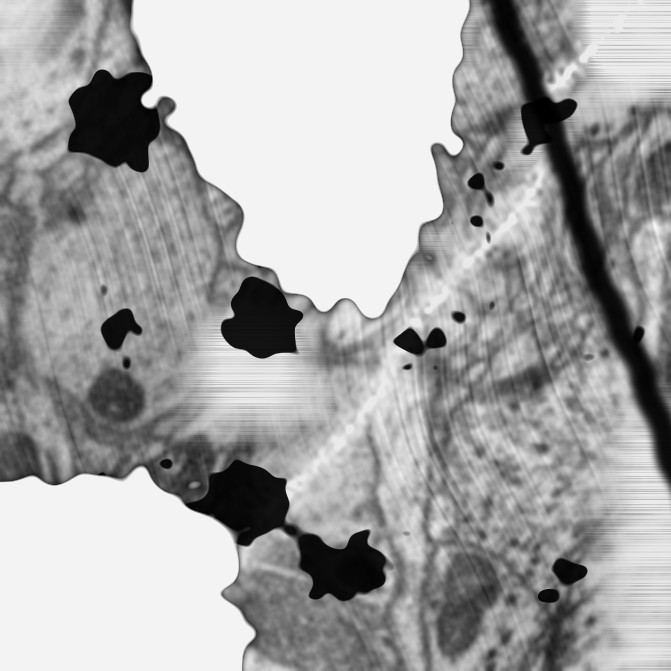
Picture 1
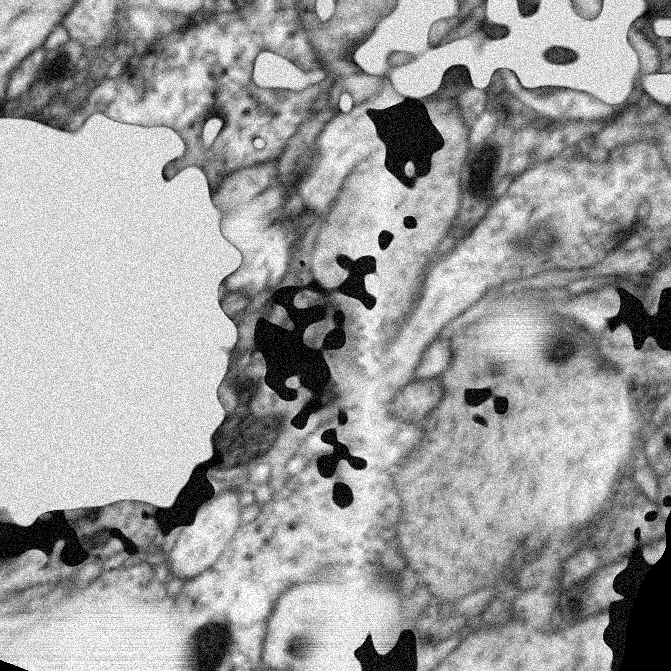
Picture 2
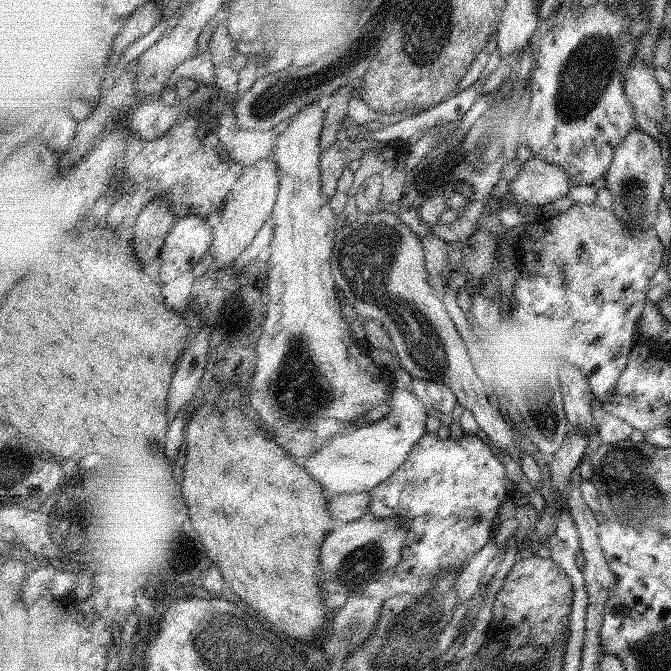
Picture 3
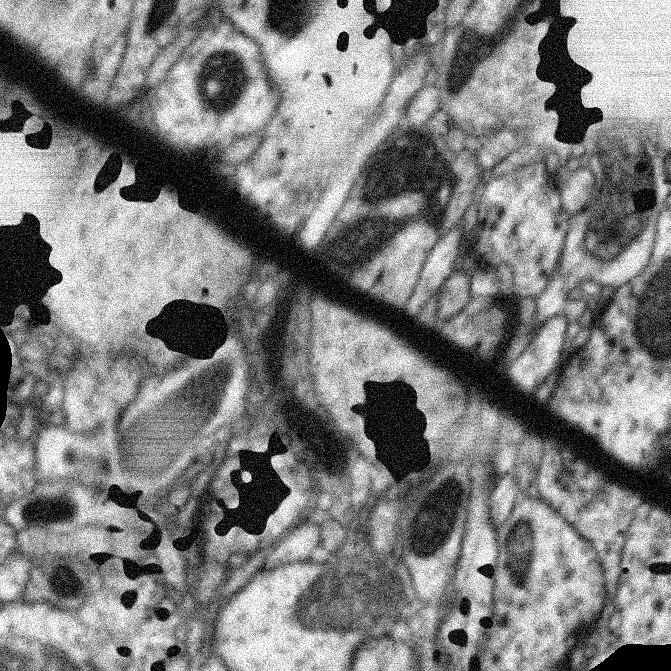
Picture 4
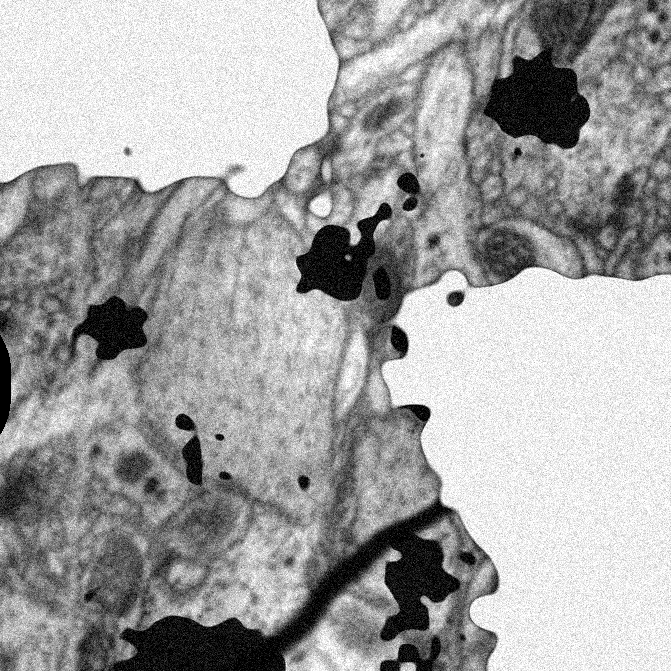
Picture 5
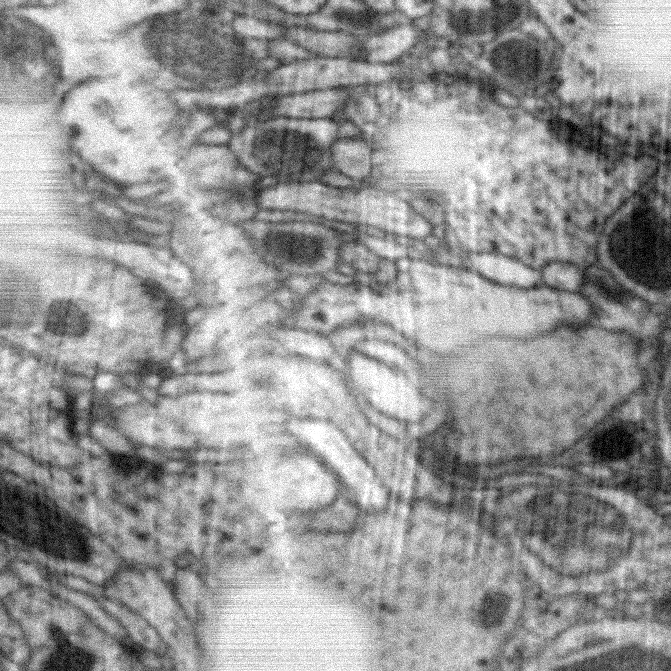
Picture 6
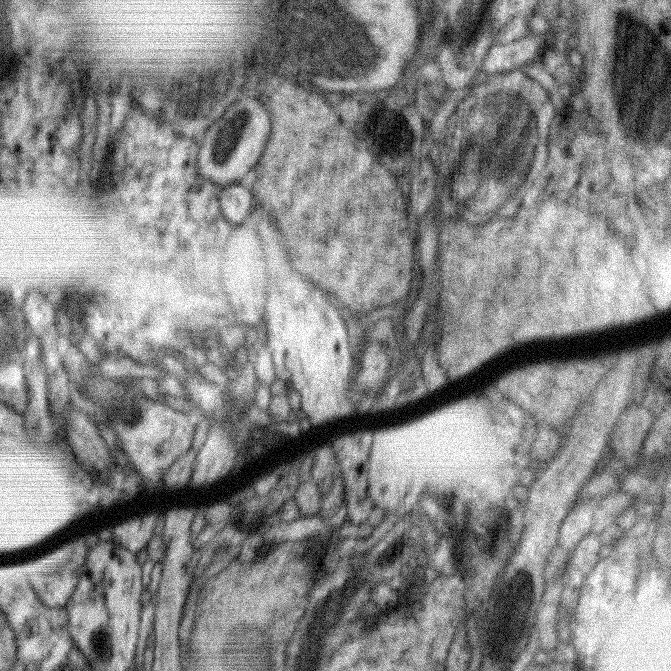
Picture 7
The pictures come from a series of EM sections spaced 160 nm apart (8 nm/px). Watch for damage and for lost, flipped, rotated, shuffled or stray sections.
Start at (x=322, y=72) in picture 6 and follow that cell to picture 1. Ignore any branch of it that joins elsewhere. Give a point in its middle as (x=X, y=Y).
(x=614, y=169)

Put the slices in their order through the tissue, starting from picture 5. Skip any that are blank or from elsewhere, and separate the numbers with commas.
5, 3, 7, 6, 1, 2, 4

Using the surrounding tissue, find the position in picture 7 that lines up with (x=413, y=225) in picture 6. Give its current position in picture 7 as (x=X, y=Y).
(x=245, y=364)

